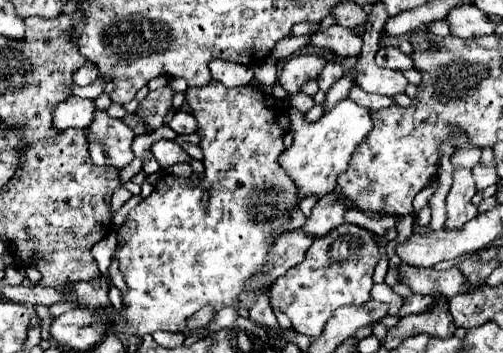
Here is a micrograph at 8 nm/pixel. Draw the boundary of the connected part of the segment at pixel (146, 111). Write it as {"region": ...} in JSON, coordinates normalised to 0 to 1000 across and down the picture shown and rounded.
{"region":[[[328,244],[328,249],[312,249],[312,255],[300,255],[276,295],[272,306],[272,329],[280,334],[280,346],[308,368],[316,357],[324,357],[324,340],[340,306],[340,283],[344,283],[344,255],[340,244]]]}

